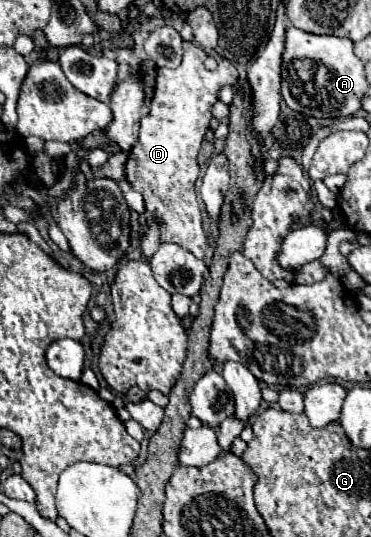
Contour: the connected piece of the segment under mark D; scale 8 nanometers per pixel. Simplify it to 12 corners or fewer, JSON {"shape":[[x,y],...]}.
{"shape":[[183,42],[157,70],[127,180],[161,242],[207,248],[195,194],[211,106],[237,68]]}

